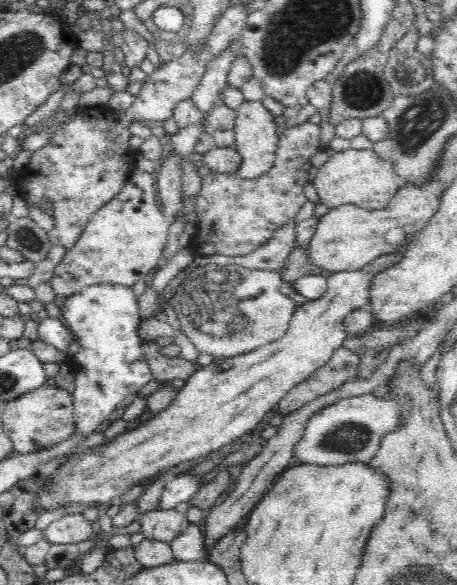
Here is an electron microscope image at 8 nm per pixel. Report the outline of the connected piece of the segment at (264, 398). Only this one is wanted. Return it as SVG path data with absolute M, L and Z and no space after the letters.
M408 244L401 245L397 250L393 250L392 252L380 255L376 257L371 263L368 263L363 267L363 269L357 269L357 271L341 271L339 273L331 274L326 280L326 292L319 298L313 300L307 300L305 305L298 306L295 309L295 313L293 313L293 319L291 319L291 325L289 325L289 331L287 331L287 335L283 337L281 341L273 341L273 343L269 343L267 345L263 345L259 347L259 349L255 349L255 351L251 351L251 353L247 353L245 355L239 355L237 357L217 357L214 356L214 359L211 364L205 367L199 367L197 373L195 375L191 375L189 379L185 381L185 384L177 393L177 397L175 397L175 401L173 401L173 405L169 407L169 409L165 409L165 411L161 411L157 417L153 417L151 421L147 421L147 424L143 424L141 428L137 428L134 430L124 430L112 443L105 444L103 443L101 446L97 448L88 449L87 452L84 452L81 456L76 456L73 460L70 460L67 464L64 464L64 467L58 471L58 473L54 476L54 480L51 481L51 488L45 494L42 494L38 498L38 503L36 507L40 507L40 509L46 509L47 511L57 510L61 507L68 506L70 504L111 504L119 499L119 497L127 492L128 489L131 489L133 485L137 485L143 480L154 479L154 477L166 470L169 467L175 467L177 465L183 464L184 462L189 462L191 460L195 460L202 456L205 456L211 452L217 451L217 449L222 448L228 444L234 444L239 439L247 434L249 431L253 429L261 428L261 419L263 419L263 415L267 413L267 411L276 410L277 405L289 390L296 386L298 383L305 381L307 377L311 377L319 367L323 367L335 350L338 347L344 345L344 341L348 338L348 331L345 329L345 317L347 315L351 315L354 313L355 309L366 309L369 308L371 304L371 283L375 280L375 277L379 275L379 273L383 273L385 269L389 269L393 267L393 265L397 265L399 261L405 257L405 248L408 248Z

